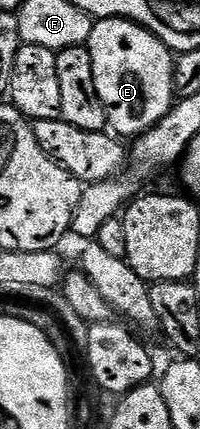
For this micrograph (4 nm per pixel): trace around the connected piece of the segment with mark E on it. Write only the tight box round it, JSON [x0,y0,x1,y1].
[88,18,176,140]

